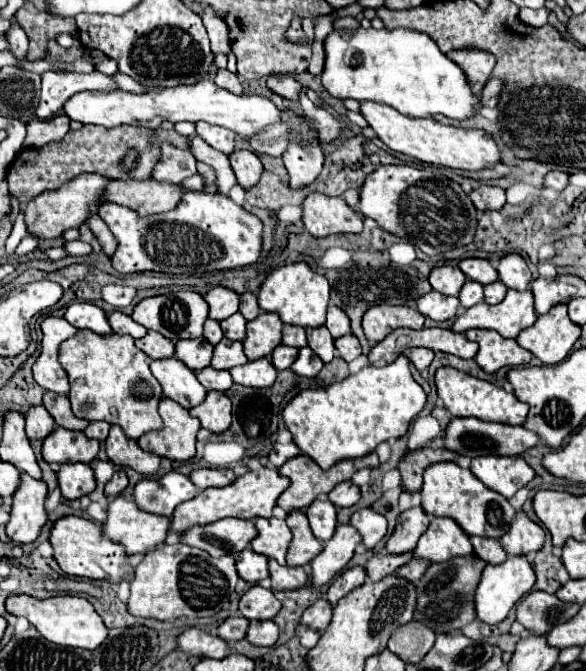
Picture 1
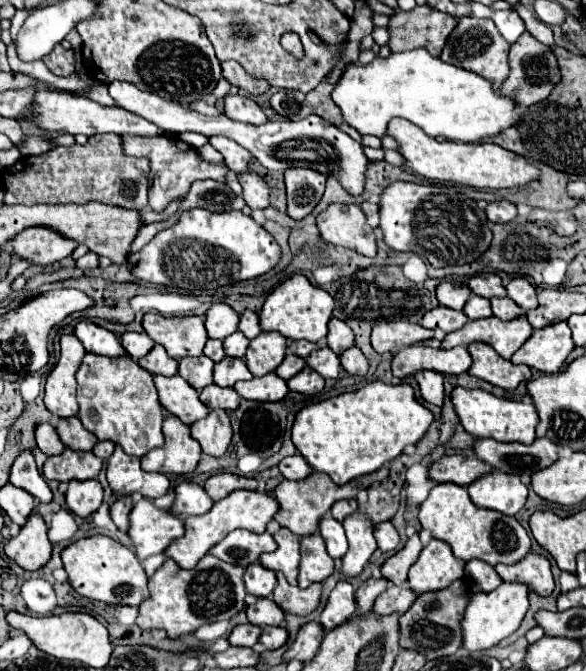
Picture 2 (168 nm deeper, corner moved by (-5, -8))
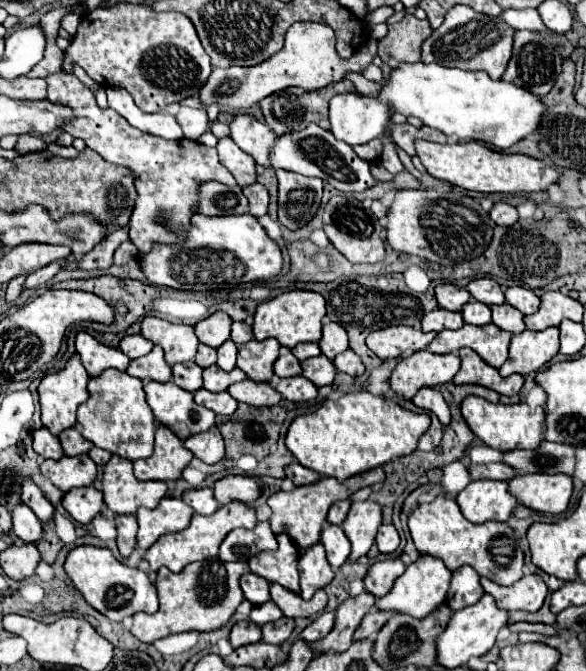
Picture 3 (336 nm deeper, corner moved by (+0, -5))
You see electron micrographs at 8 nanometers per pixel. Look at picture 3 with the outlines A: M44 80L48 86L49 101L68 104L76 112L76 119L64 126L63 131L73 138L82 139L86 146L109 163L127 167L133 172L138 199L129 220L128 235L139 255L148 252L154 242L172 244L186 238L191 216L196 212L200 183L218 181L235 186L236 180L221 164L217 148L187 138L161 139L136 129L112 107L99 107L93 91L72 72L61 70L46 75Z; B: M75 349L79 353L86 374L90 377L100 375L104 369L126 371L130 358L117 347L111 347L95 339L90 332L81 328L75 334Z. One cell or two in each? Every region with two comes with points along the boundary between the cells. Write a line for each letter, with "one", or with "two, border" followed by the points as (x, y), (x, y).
A: one
B: one

